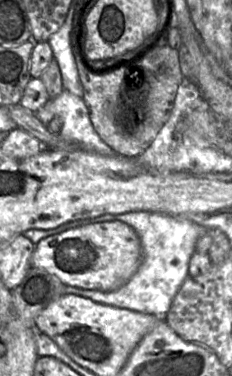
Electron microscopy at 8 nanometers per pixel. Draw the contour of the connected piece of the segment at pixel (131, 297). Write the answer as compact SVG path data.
M133 211L123 214L105 214L95 218L76 220L72 222L65 223L57 228L53 229L30 229L23 233L31 242L36 245L42 239L62 233L68 229L73 229L89 224L103 223L103 222L113 222L120 221L131 226L136 233L138 234L142 246L142 261L136 271L136 273L121 287L112 290L112 291L101 291L96 289L82 289L78 287L68 286L65 291L66 294L74 294L84 298L91 299L95 302L106 304L110 306L115 306L119 308L129 309L136 312L154 314L159 317L165 317L169 311L173 299L183 282L188 276L189 261L195 252L196 242L200 235L207 230L206 228L188 220L174 217L168 214L156 213L156 212L147 212L147 211Z

